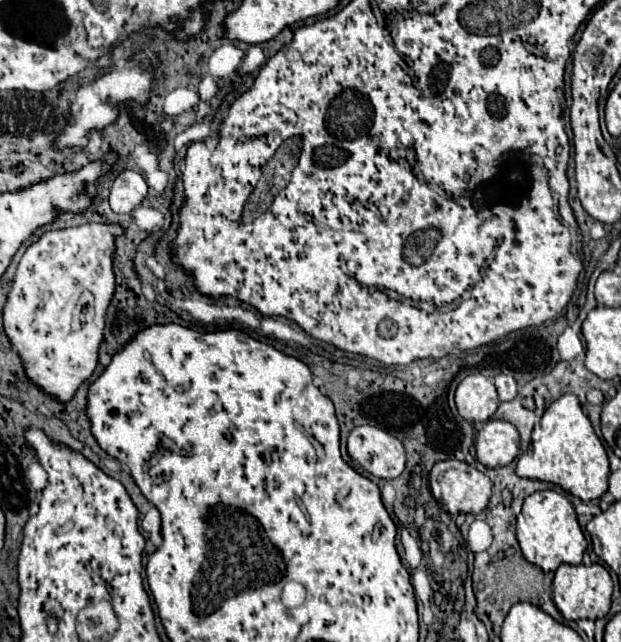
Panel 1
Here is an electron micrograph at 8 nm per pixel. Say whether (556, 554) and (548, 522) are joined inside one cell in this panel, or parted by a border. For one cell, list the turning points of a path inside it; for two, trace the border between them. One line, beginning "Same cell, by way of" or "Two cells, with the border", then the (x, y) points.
Same cell, by way of (556, 542), (553, 531)

